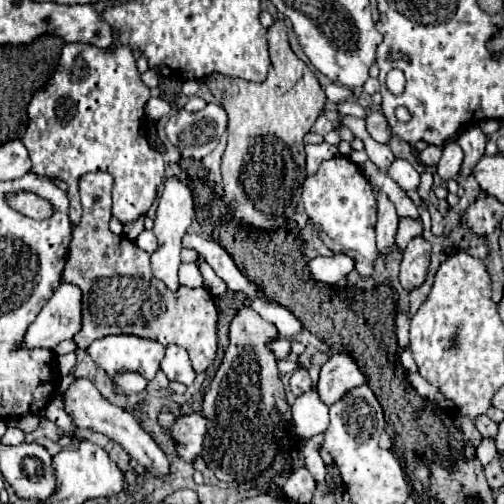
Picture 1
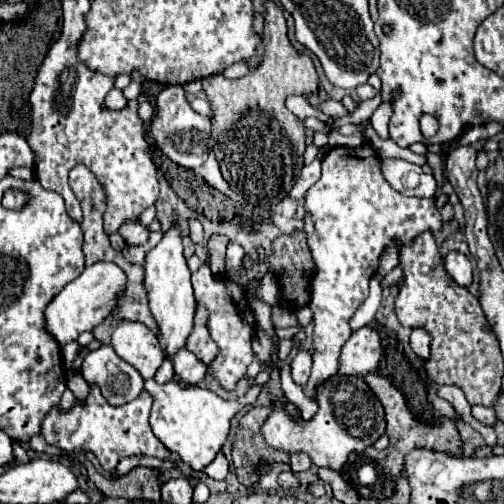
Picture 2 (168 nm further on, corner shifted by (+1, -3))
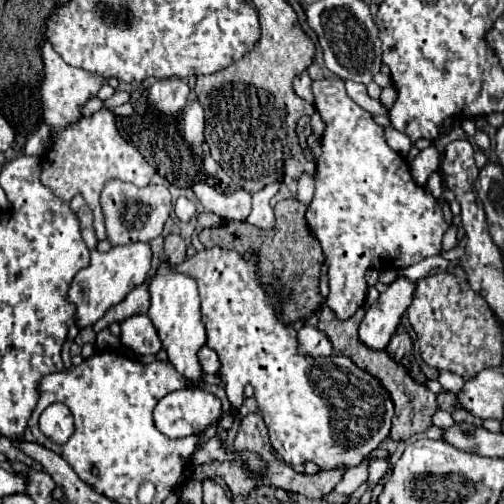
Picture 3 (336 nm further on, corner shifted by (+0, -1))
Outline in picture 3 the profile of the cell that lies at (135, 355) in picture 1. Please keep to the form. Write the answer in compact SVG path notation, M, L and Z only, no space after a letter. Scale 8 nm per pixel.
M134 315L120 323L120 343L136 355L156 355L162 341L148 315Z

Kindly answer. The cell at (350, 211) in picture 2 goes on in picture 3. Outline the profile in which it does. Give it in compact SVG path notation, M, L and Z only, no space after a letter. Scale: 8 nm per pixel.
M332 77L314 81L312 91L316 95L316 109L328 127L322 135L322 155L316 159L316 191L306 209L306 221L310 233L318 239L328 265L330 293L326 305L332 309L336 319L346 321L364 305L368 269L404 269L426 257L438 255L448 223L436 199L412 181L406 159L386 145L382 127L372 121L368 111L358 107L346 95L342 79Z

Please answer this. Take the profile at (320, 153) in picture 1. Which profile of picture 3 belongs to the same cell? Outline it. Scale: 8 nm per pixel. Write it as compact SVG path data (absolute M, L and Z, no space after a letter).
M278 184L268 185L266 189L252 195L252 213L248 215L248 223L258 229L272 229L274 227L274 211L268 201L279 191Z

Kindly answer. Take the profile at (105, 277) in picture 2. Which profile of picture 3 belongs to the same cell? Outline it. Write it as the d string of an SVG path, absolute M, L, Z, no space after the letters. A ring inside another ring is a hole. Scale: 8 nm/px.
M130 243L124 247L112 247L108 253L92 251L90 265L76 273L76 277L70 283L68 289L68 303L76 307L76 325L78 329L94 325L98 319L104 317L104 313L112 307L116 307L120 301L126 299L126 295L142 285L146 281L146 275L150 271L152 253L148 243ZM86 291L86 293L84 293Z

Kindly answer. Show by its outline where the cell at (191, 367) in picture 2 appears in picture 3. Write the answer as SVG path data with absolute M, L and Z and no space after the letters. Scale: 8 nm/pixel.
M202 347L198 351L198 361L200 361L200 367L204 373L210 373L210 375L218 373L218 355L212 349Z

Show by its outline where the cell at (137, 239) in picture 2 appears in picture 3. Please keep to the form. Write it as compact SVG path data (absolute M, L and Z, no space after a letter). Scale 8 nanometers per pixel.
M110 181L110 185L102 189L100 203L106 219L108 241L112 245L130 245L136 241L148 243L162 233L162 227L172 211L172 197L164 185L148 185L138 189L124 181Z

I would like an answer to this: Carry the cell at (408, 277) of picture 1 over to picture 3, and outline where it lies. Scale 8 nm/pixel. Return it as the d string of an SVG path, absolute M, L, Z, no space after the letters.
M436 273L416 281L408 319L418 335L422 359L438 371L450 371L464 381L470 381L482 369L502 365L500 323L486 301L470 289L468 281L458 279L452 273Z

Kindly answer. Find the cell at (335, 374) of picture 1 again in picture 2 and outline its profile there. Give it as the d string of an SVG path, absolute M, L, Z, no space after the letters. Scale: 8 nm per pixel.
M361 327L351 333L349 341L341 349L341 375L365 375L373 373L383 353L381 333L375 327Z

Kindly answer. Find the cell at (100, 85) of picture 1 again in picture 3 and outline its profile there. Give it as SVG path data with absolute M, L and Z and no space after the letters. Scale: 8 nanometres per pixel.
M46 41L42 47L44 59L44 81L40 85L40 99L42 99L42 119L50 127L52 133L52 147L42 155L42 177L40 181L52 189L64 201L70 201L76 193L82 193L86 203L94 211L94 229L100 241L106 239L104 215L100 207L100 193L104 185L112 179L134 183L136 187L146 187L156 171L148 165L148 161L140 155L140 151L122 139L116 117L102 109L92 115L82 115L84 105L98 95L100 87L106 85L106 77L98 73L90 73L78 67L68 65L62 57L54 51L52 43Z

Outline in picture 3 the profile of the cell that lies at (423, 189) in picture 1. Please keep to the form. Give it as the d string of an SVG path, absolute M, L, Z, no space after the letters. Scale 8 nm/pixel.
M432 141L430 146L422 150L410 163L410 170L415 183L419 186L424 186L425 179L433 172L439 169L440 154Z

